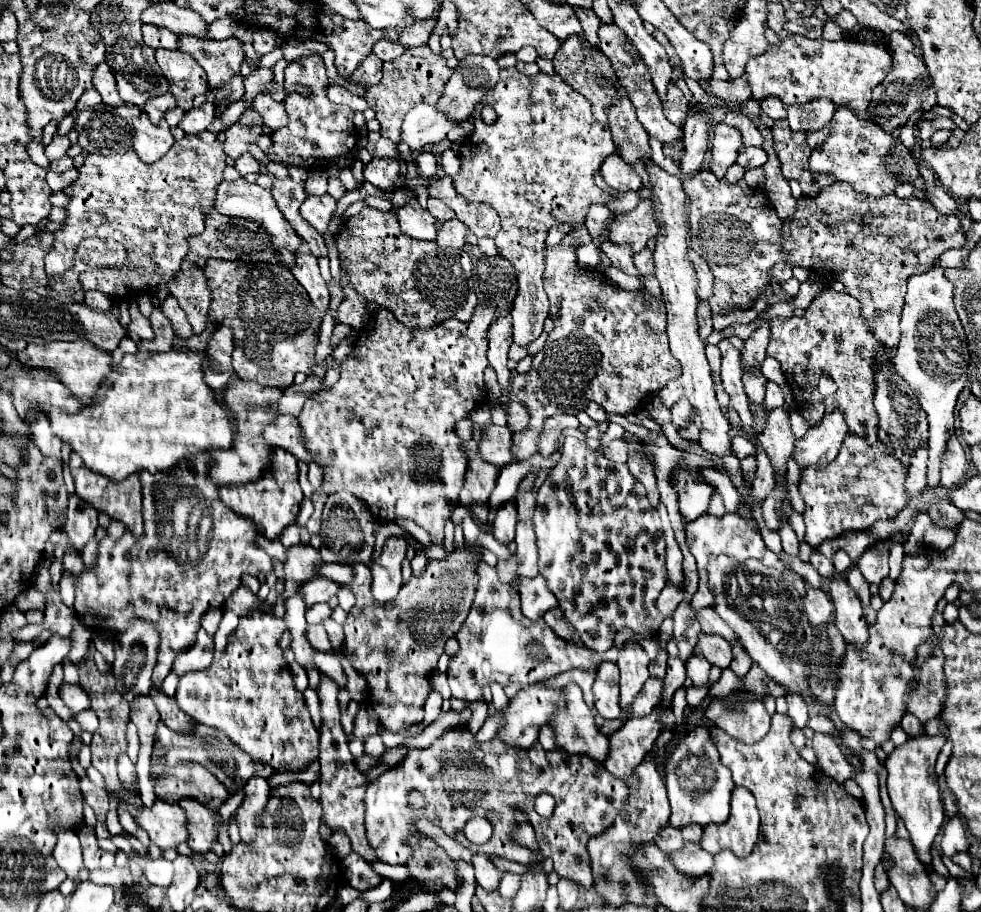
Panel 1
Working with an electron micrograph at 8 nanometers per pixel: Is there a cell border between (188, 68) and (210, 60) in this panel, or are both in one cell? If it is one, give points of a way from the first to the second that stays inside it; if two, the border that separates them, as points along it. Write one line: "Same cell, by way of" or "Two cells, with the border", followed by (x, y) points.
Two cells, with the border (178, 49), (190, 54), (197, 60), (203, 67), (203, 70), (205, 70), (208, 78), (207, 93), (194, 98), (194, 108)

